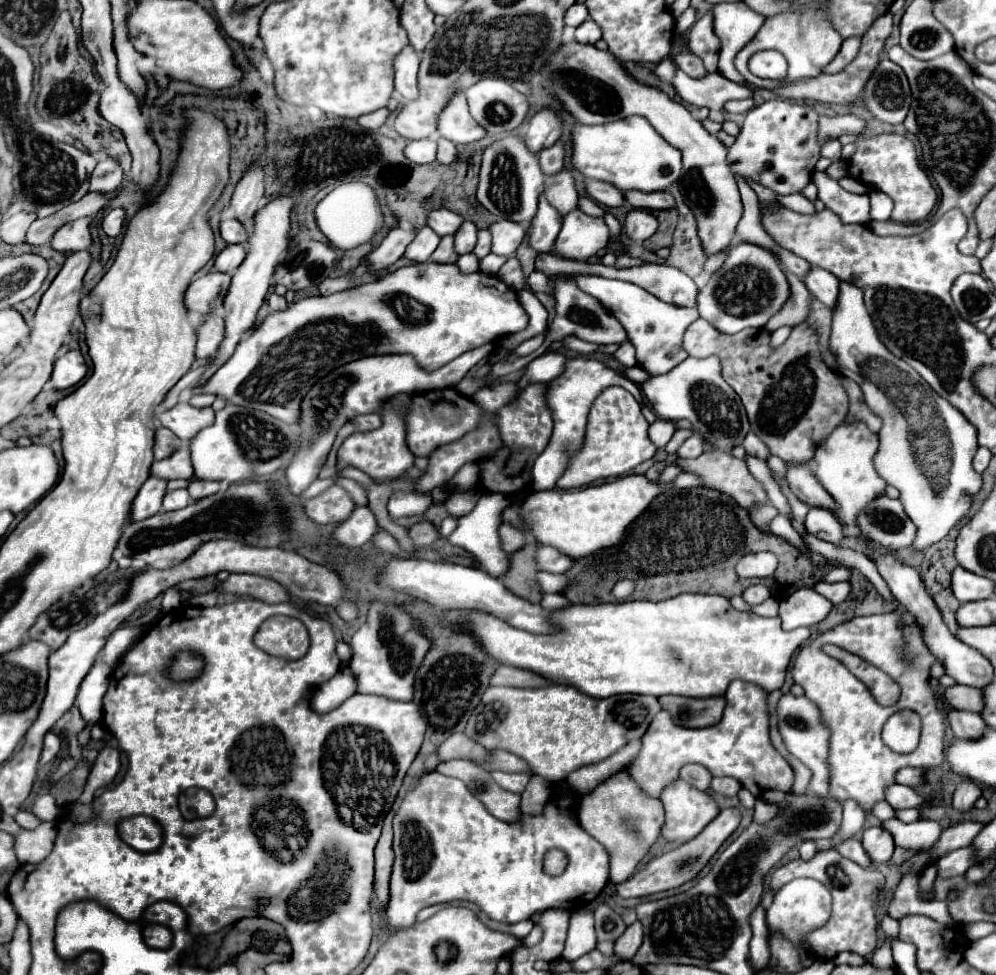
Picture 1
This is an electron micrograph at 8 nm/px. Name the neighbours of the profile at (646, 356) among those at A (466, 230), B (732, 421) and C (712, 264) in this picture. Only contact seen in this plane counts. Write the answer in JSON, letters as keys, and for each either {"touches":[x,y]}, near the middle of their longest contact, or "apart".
{"A":"apart","B":{"touches":[671,369]},"C":"apart"}

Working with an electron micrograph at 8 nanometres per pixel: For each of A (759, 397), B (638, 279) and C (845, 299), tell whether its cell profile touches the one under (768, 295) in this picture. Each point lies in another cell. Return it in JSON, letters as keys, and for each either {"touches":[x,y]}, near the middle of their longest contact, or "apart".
{"A":{"touches":[728,333]},"B":{"touches":[696,296]},"C":"apart"}

